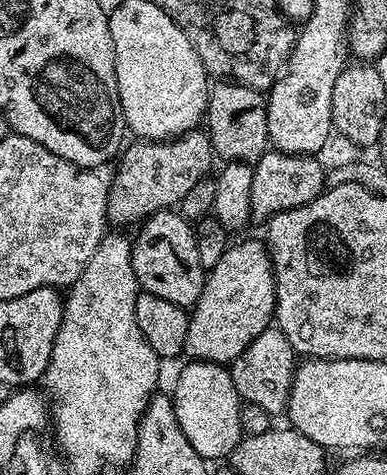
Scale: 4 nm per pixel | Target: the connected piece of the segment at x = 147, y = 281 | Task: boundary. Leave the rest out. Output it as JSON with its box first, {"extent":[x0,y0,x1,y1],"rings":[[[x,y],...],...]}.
{"extent":[131,209,206,309],"rings":[[[161,209],[152,212],[139,224],[140,232],[131,240],[132,264],[137,284],[151,295],[166,297],[174,305],[191,309],[204,288],[206,269],[198,261],[196,232],[189,220],[180,216],[179,210]]]}

